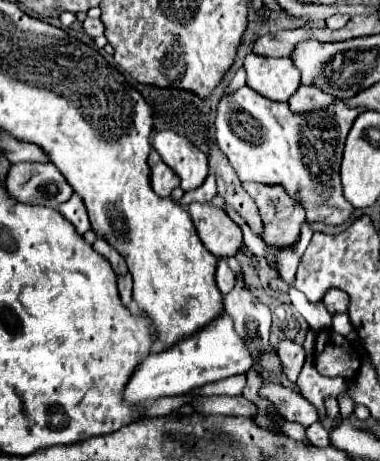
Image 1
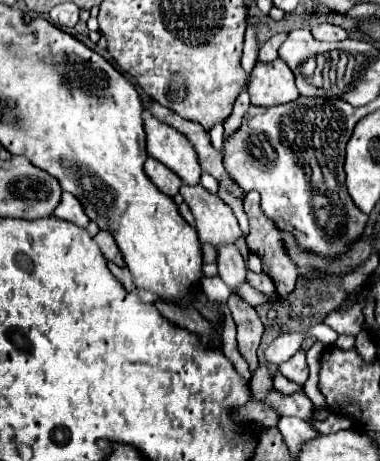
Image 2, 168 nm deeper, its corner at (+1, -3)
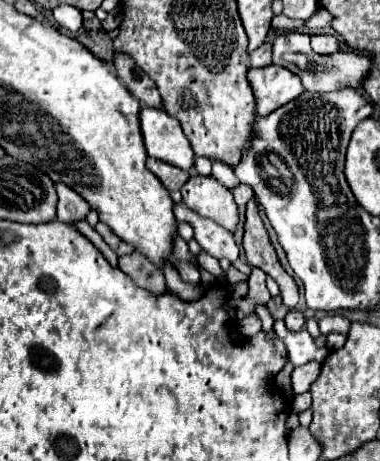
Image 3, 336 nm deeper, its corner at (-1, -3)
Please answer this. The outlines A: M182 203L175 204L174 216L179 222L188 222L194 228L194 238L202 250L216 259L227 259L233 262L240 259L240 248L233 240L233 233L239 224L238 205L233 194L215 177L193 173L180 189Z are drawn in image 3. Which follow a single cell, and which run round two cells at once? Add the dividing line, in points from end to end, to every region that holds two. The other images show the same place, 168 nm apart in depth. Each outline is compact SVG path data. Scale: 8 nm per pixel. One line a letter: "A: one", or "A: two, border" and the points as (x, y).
A: two, border (182, 203), (197, 214), (209, 217), (232, 233)

